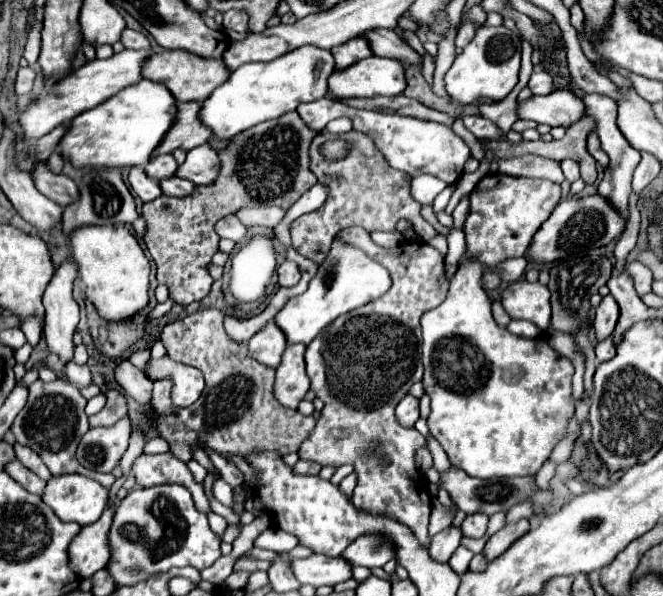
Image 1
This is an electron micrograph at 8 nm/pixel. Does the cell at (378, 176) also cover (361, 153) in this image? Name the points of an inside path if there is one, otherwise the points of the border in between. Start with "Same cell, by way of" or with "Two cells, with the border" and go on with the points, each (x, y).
Same cell, by way of (370, 163)

